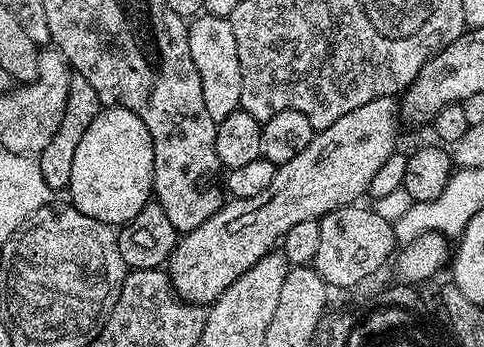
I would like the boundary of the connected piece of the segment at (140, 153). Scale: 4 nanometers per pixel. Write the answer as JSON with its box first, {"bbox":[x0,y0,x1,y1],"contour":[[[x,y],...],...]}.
{"bbox":[69,107,154,226],"contour":[[[103,107],[92,126],[88,126],[88,134],[80,138],[80,146],[76,146],[69,203],[88,214],[88,218],[121,226],[136,218],[136,214],[151,203],[153,191],[154,155],[148,126],[128,110]]]}

